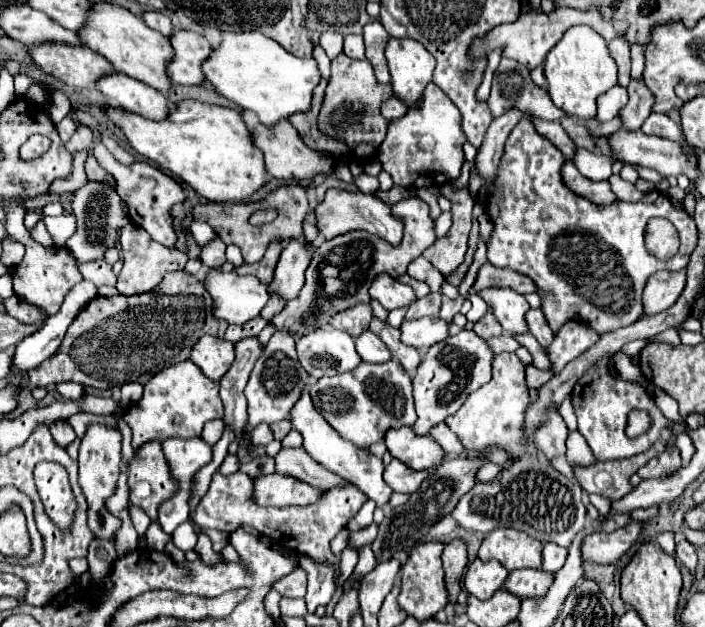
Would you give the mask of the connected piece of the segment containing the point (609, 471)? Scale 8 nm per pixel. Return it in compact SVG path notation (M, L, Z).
M671 428L663 430L663 434L659 436L659 442L655 442L649 450L620 460L609 460L609 462L595 462L587 468L575 466L573 468L573 476L579 482L579 486L587 492L587 494L601 494L605 498L611 500L619 500L623 496L627 496L633 486L629 482L629 478L644 466L649 460L661 454L667 446L671 438Z

